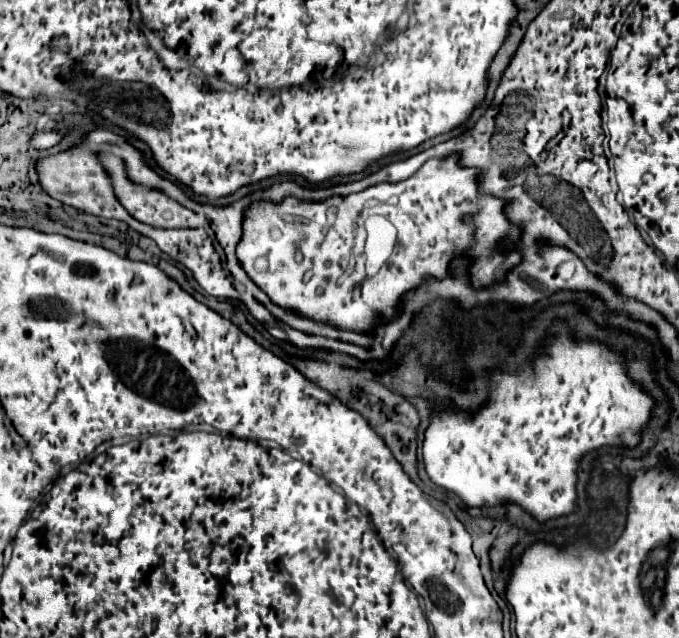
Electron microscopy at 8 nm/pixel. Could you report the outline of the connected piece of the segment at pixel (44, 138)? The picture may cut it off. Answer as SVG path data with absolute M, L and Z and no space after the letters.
M37 130L33 136L31 136L31 148L35 150L49 150L53 146L57 146L59 142L63 140L63 134L59 134L59 130Z

